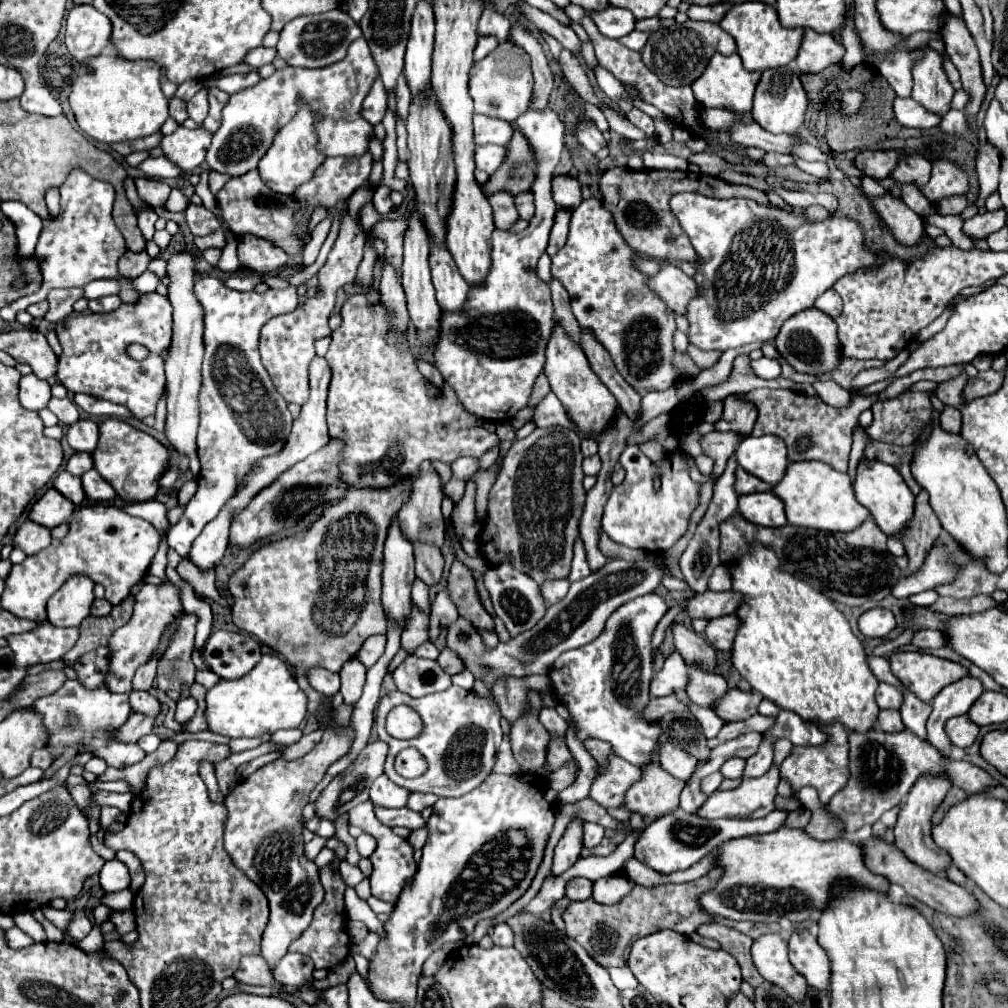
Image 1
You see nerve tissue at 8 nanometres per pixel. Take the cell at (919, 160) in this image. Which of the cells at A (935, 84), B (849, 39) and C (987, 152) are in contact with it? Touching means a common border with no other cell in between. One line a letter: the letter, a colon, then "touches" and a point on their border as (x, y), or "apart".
A: apart
B: apart
C: apart

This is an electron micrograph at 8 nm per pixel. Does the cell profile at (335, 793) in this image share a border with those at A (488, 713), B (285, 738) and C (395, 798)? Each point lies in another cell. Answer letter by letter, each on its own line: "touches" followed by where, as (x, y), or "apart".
A: touches (386, 754)
B: apart
C: touches (372, 784)

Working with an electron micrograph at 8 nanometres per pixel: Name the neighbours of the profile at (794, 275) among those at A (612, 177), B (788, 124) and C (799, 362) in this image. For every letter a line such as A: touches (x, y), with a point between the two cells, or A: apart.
A: touches (709, 196)
B: apart
C: touches (787, 319)

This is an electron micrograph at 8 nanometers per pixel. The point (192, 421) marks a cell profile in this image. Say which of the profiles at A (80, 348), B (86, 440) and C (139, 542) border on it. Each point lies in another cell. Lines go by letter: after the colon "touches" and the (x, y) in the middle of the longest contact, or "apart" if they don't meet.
A: touches (171, 322)
B: apart
C: apart

